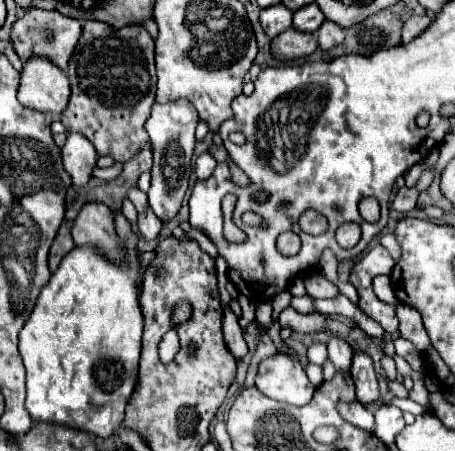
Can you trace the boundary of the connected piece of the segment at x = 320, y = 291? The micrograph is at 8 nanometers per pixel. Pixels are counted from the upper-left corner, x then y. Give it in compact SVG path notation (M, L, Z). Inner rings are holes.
M312 273L304 277L304 285L310 297L314 299L332 299L334 295L338 295L336 285L332 285L324 275L320 273Z

